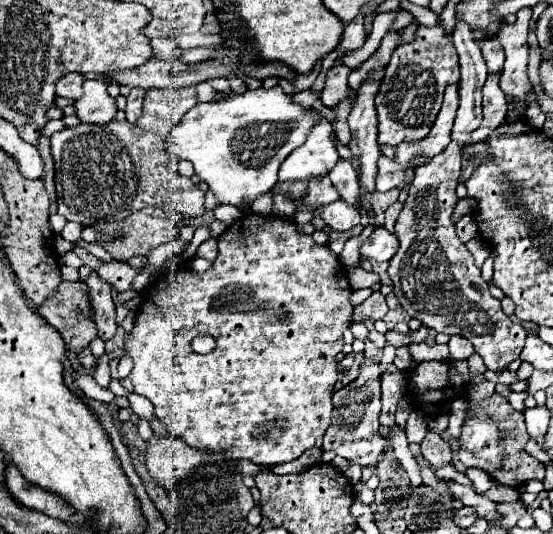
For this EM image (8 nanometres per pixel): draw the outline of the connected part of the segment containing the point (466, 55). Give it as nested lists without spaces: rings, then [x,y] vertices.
[[[459,23],[455,25],[455,31],[453,31],[453,45],[459,53],[459,63],[461,63],[461,81],[459,81],[459,109],[457,109],[457,119],[455,119],[455,127],[453,127],[453,133],[451,133],[451,139],[463,147],[469,143],[469,135],[475,131],[475,127],[479,127],[483,115],[481,115],[481,87],[489,75],[487,71],[487,65],[483,61],[483,55],[481,55],[481,49],[477,47],[475,39],[473,39],[473,33],[471,29],[465,25],[465,23]]]

